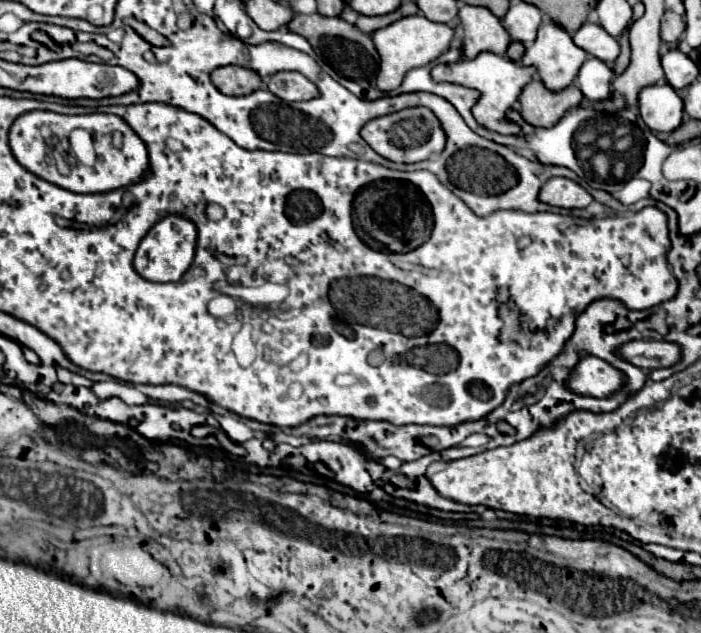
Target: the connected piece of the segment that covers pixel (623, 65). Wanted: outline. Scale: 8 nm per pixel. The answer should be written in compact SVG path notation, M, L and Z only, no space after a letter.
M624 32L622 36L620 36L620 56L616 58L616 62L614 62L614 74L622 74L626 68L628 68L628 64L630 64L630 44L628 44L628 34Z

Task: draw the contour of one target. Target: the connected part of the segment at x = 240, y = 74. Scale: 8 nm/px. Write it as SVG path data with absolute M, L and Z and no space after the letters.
M220 66L212 74L212 84L228 96L240 96L240 94L250 94L262 86L262 78L242 66Z

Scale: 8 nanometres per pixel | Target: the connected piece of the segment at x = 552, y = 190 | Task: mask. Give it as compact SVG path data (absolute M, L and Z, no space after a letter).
M550 178L540 188L538 200L550 206L572 210L572 208L586 208L592 202L592 196L580 184L568 178Z

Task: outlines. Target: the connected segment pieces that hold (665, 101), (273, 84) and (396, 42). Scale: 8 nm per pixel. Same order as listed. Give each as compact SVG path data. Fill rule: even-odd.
M670 84L646 86L638 102L644 124L654 132L672 132L682 124L682 98Z
M276 72L270 78L266 78L264 84L266 84L266 90L270 90L274 96L286 102L310 100L318 96L318 88L300 72Z
M420 14L406 16L386 28L380 28L378 32L372 34L372 40L376 42L374 46L376 46L380 60L382 60L376 88L382 92L392 92L394 88L398 88L398 84L402 84L408 70L426 66L432 60L436 60L440 54L444 54L450 48L452 38L454 38L454 30L448 24L430 22L428 18L424 18Z

